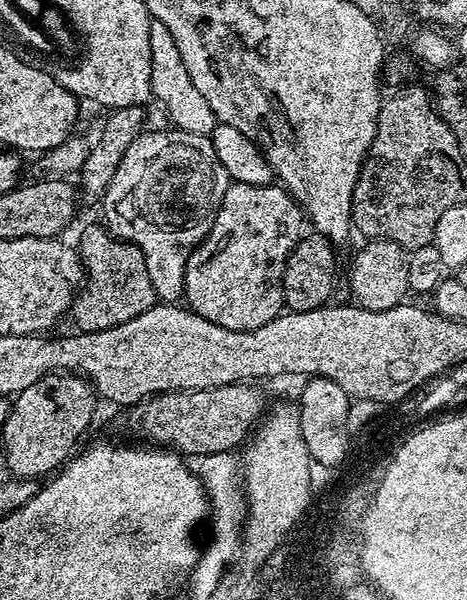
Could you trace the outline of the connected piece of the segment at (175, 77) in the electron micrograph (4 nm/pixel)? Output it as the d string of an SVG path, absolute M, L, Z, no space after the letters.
M151 19L149 24L150 48L152 54L151 95L163 102L169 112L171 125L179 131L196 133L201 136L211 135L217 124L215 112L204 99L204 94L197 90L192 78L185 69L184 60L176 47L174 35L162 22Z

